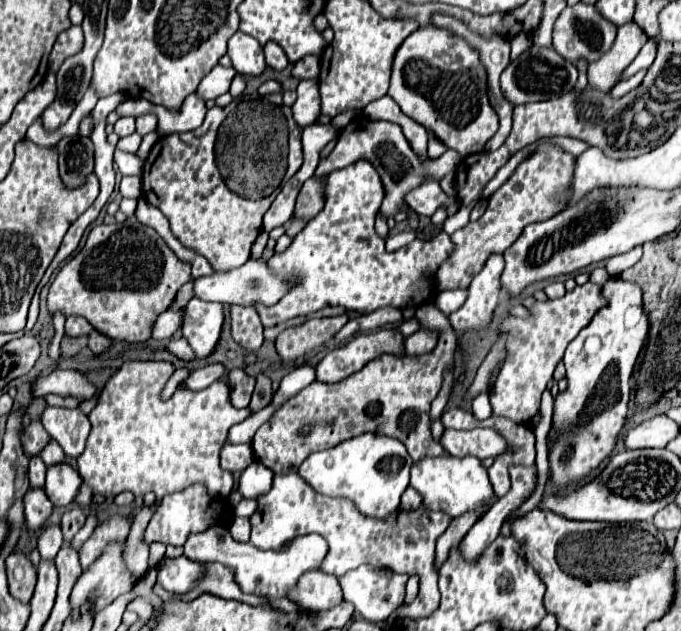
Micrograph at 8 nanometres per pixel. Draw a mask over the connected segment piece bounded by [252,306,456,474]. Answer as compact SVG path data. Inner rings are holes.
M418 306L416 318L422 322L422 328L436 328L442 332L438 346L430 354L402 358L384 354L342 382L312 382L300 394L284 402L270 416L270 422L264 422L258 428L252 442L254 456L274 474L290 474L298 472L298 466L310 454L332 448L364 432L384 434L400 440L412 460L446 454L430 434L428 414L430 404L442 386L442 372L454 362L456 336L448 318L436 306ZM306 424L312 426L310 438L298 438L298 430Z

